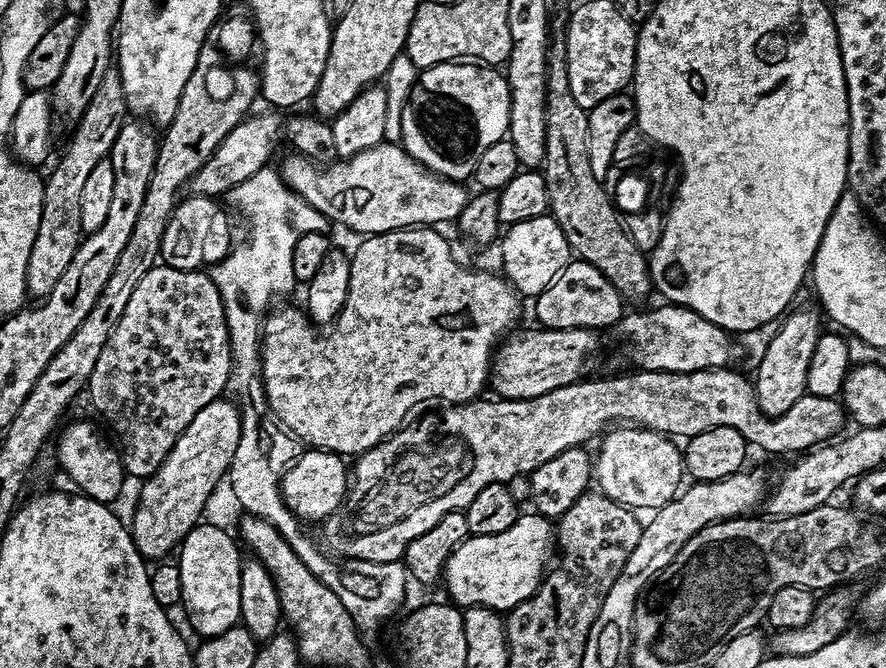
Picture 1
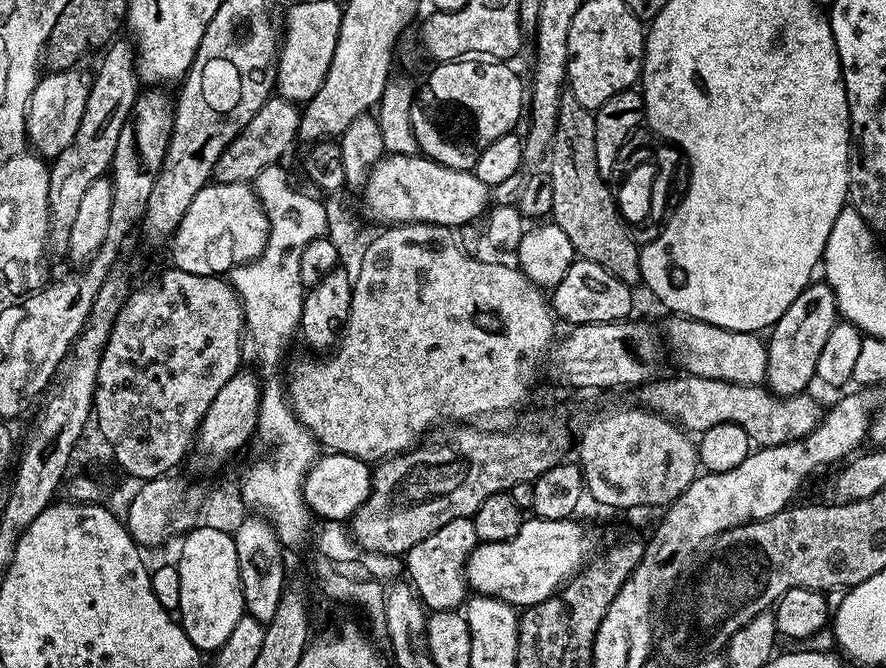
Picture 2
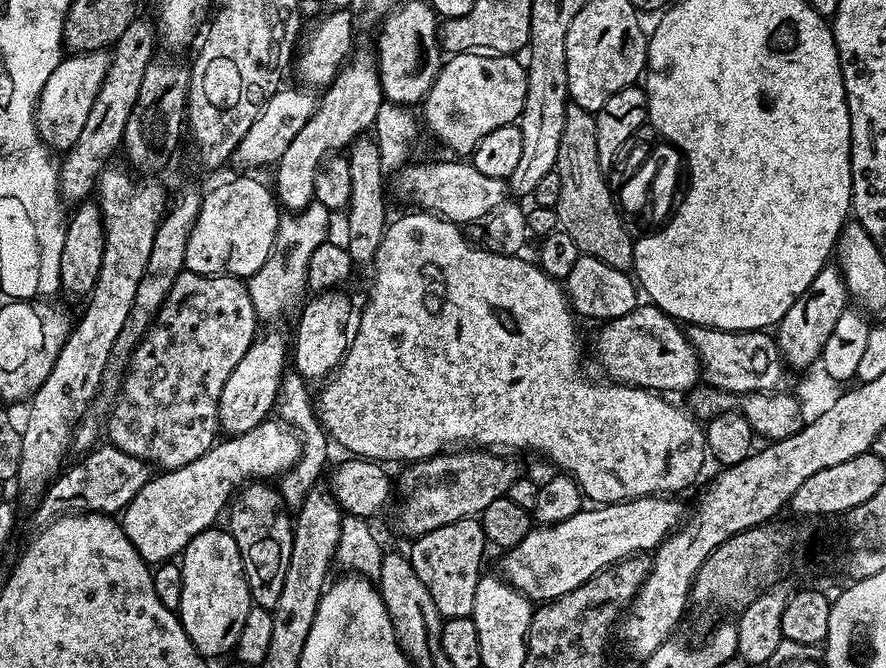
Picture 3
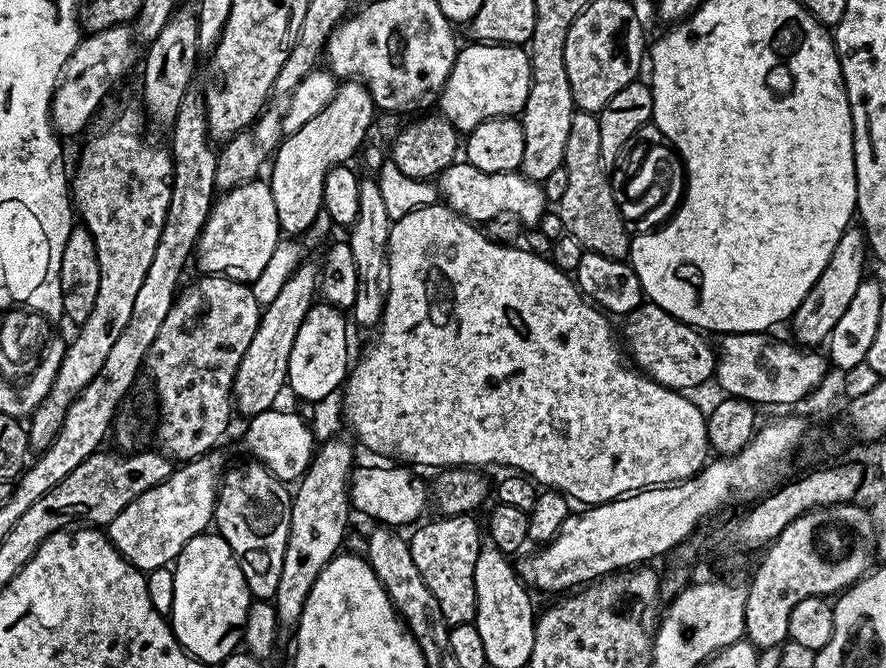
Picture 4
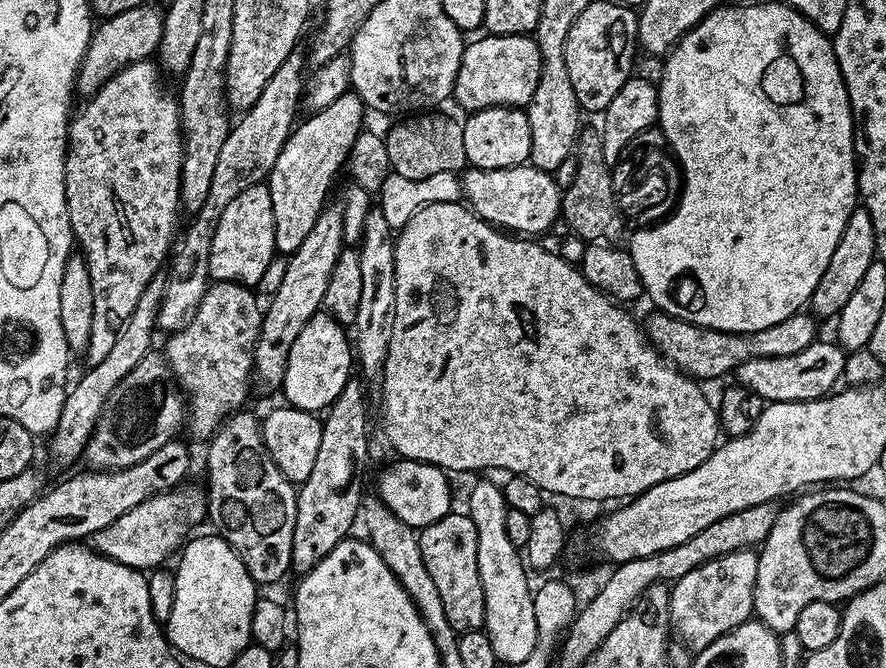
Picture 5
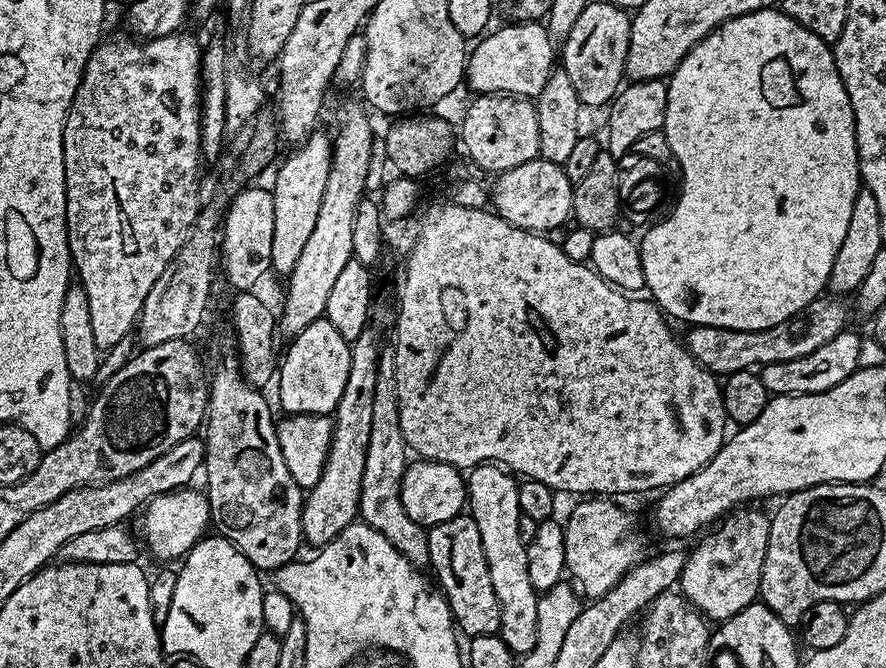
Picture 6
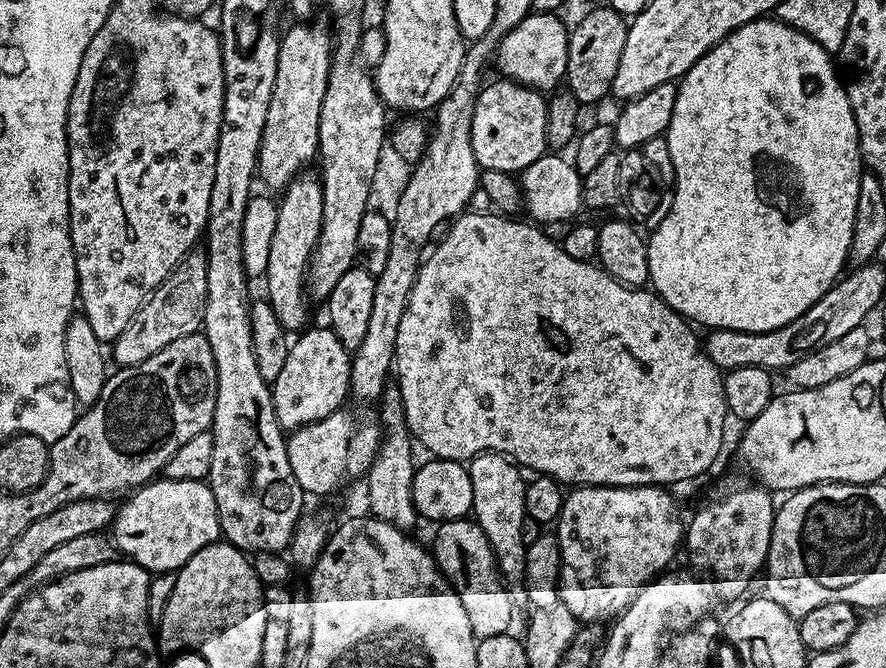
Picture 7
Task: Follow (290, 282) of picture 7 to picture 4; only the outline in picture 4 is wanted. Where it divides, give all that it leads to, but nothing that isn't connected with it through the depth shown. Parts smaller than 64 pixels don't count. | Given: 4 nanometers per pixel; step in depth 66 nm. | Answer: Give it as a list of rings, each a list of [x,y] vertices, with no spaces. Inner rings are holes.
[[[348,78],[337,87],[334,98],[322,110],[322,114],[314,114],[302,130],[294,130],[294,134],[281,139],[270,160],[270,183],[274,194],[274,210],[278,214],[280,231],[285,237],[300,238],[316,223],[322,211],[322,186],[326,182],[326,174],[334,166],[351,161],[360,152],[362,145],[369,139],[368,131],[374,128],[378,109],[372,100],[367,84]]]

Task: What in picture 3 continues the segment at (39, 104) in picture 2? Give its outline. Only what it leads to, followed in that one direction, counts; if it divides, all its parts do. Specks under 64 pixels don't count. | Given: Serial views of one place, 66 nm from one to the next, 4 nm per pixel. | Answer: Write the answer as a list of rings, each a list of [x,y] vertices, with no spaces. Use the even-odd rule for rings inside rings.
[[[105,49],[73,53],[63,57],[46,80],[37,107],[36,128],[44,144],[53,151],[68,151],[78,140],[78,135],[82,134],[87,115],[102,88],[110,60],[111,55]]]

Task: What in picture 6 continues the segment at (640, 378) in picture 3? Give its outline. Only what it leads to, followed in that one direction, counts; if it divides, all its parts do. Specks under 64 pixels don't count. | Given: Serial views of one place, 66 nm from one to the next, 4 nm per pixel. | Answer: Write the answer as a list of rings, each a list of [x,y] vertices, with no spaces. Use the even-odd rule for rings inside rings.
[[[824,294],[819,298],[807,301],[804,307],[797,308],[796,313],[786,322],[778,322],[778,326],[766,326],[766,330],[730,330],[722,326],[706,326],[698,324],[687,329],[686,347],[689,354],[698,361],[707,372],[723,378],[735,372],[746,372],[749,370],[760,370],[765,365],[778,362],[793,361],[794,358],[804,358],[806,354],[811,354],[818,350],[820,346],[825,346],[838,333],[843,332],[848,324],[848,312],[844,309],[844,304],[840,298],[833,298]]]

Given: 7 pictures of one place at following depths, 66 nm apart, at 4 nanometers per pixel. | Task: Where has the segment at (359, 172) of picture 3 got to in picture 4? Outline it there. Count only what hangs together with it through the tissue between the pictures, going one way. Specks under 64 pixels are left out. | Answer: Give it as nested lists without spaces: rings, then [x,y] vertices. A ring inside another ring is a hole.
[[[372,178],[368,179],[370,180],[361,179],[358,190],[358,218],[354,218],[346,239],[350,251],[354,253],[354,266],[358,266],[358,298],[354,298],[354,306],[350,309],[350,316],[355,327],[357,324],[360,328],[375,329],[380,323],[380,315],[384,312],[384,303],[390,282],[388,239],[393,221],[386,214],[385,203],[382,202],[377,181]]]

